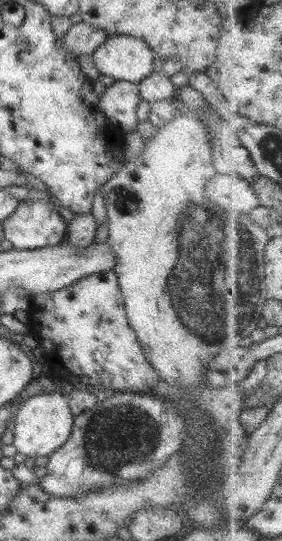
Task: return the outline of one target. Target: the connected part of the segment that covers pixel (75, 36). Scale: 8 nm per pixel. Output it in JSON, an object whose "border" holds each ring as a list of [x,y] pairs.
{"border":[[[73,24],[61,38],[61,44],[65,47],[65,53],[76,58],[79,55],[92,53],[104,40],[107,40],[109,33],[89,24]]]}

